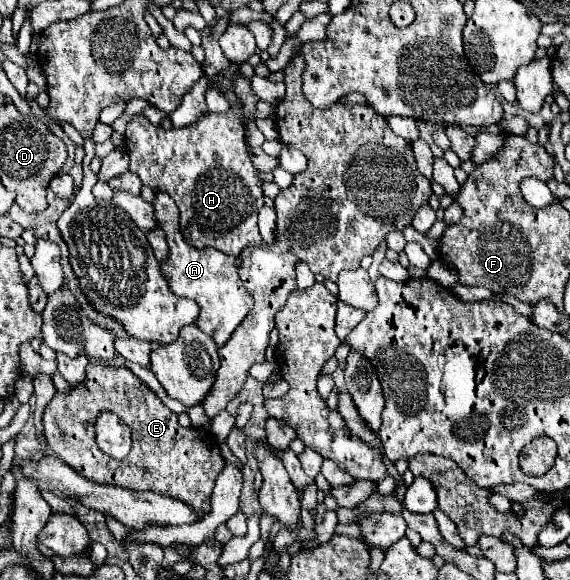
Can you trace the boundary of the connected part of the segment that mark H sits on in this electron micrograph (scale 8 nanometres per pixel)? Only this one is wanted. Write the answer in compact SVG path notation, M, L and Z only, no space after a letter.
M231 64L231 68L221 74L235 82L235 94L241 98L243 110L231 106L225 114L209 112L197 122L173 130L153 126L143 114L137 114L127 124L125 148L129 170L135 172L145 186L163 190L175 200L181 212L181 232L187 236L187 242L195 244L195 248L209 246L229 254L239 266L243 248L263 244L257 214L265 206L265 196L259 170L253 166L245 142L245 126L249 120L255 120L257 96L249 80L239 76L237 70L239 66Z

